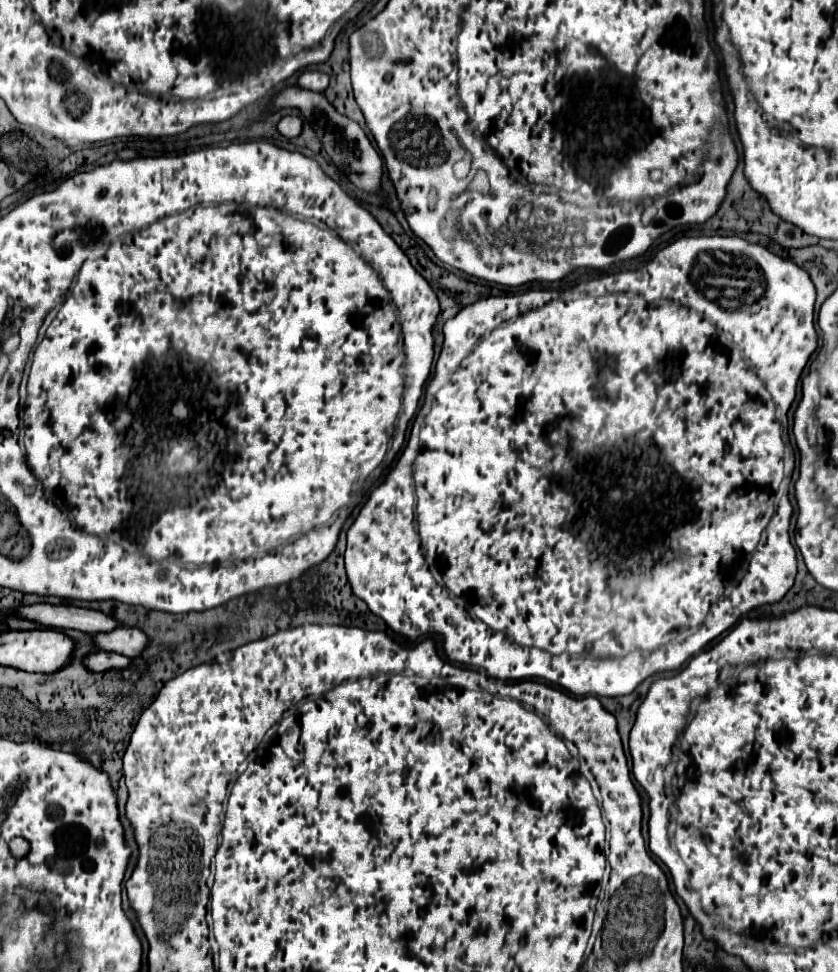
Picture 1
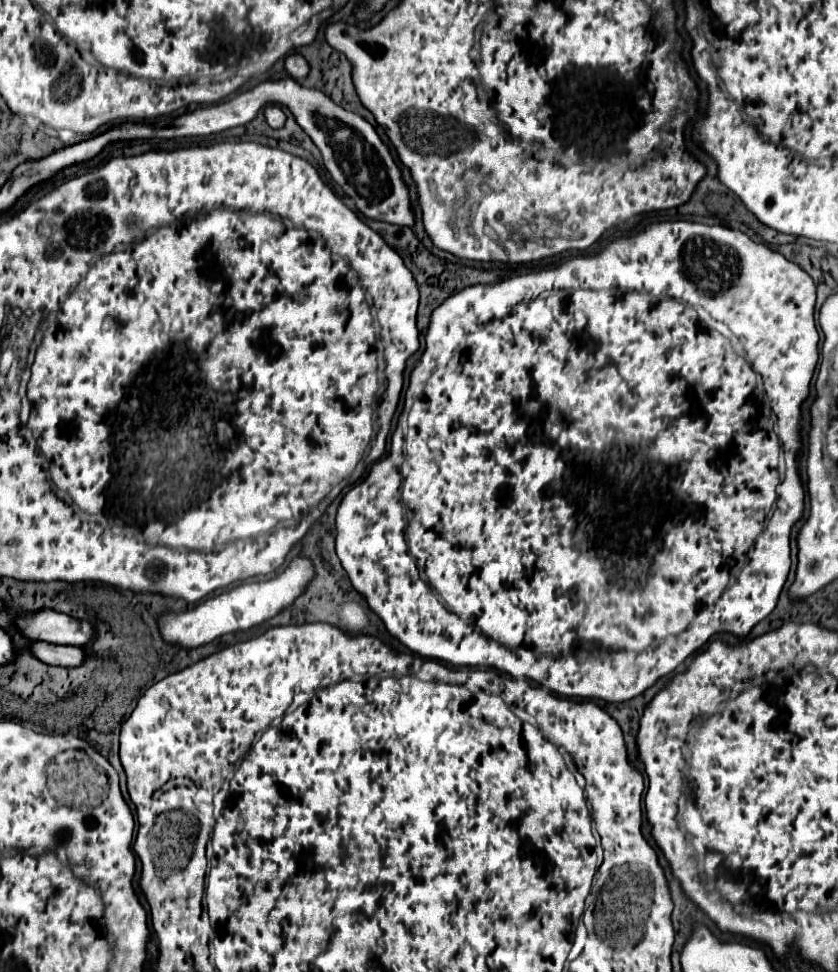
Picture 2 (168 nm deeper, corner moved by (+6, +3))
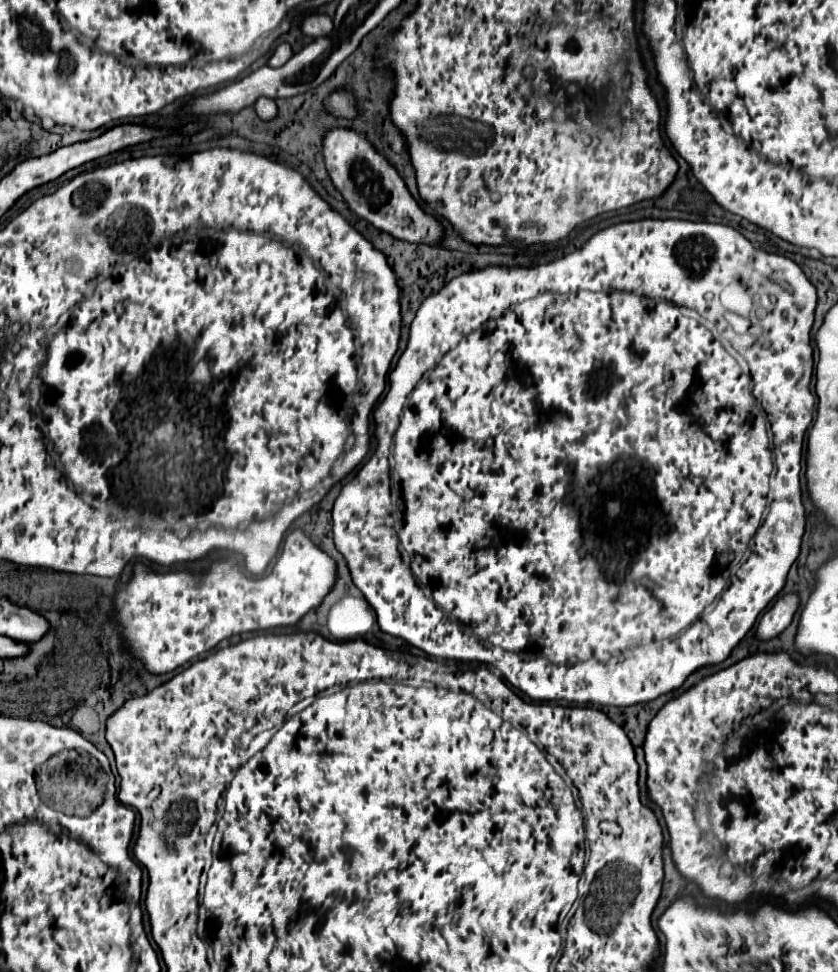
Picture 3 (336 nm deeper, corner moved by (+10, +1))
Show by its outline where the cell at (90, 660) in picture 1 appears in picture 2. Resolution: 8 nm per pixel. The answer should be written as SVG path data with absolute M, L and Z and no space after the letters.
M38 641L32 645L32 651L40 661L58 667L80 667L86 661L86 651L72 645L52 645Z

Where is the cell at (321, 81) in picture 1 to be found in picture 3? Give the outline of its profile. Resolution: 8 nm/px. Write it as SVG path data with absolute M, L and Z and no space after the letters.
M280 43L280 45L274 49L274 53L270 55L268 65L270 65L270 67L282 67L290 57L292 57L290 45L288 45L288 43Z

